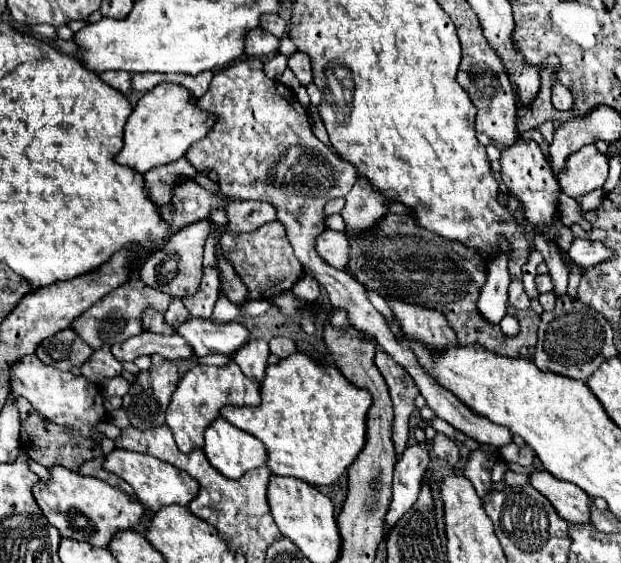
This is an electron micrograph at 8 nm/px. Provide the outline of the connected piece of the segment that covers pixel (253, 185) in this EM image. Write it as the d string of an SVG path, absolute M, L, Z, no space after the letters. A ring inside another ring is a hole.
M247 57L233 65L219 69L209 85L209 91L197 101L197 105L205 111L217 115L215 129L201 141L193 143L187 151L187 159L197 171L217 171L219 173L219 189L229 199L255 199L267 201L275 205L277 219L285 225L289 243L295 251L295 257L303 263L307 275L315 277L329 293L331 305L335 309L347 309L351 313L351 321L355 321L355 329L365 331L375 337L377 343L407 369L407 373L415 379L421 395L427 405L437 413L437 417L451 423L455 429L473 437L479 443L487 443L493 447L501 447L511 443L511 433L501 425L491 425L485 417L475 417L469 409L463 409L447 389L435 385L419 365L415 365L415 357L411 357L411 349L399 349L395 337L387 329L383 315L369 303L363 285L353 279L349 273L339 271L327 265L315 249L317 237L325 231L323 225L323 207L333 197L345 197L357 181L357 169L349 161L339 161L337 155L323 145L309 125L307 109L297 101L295 93L285 85L269 79L263 71L263 61L259 57ZM299 145L307 147L311 153L303 161Z

